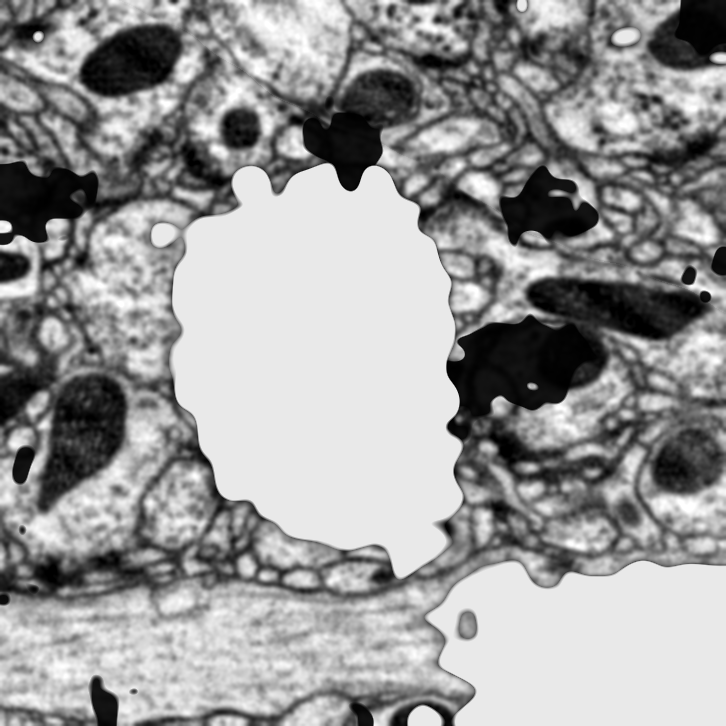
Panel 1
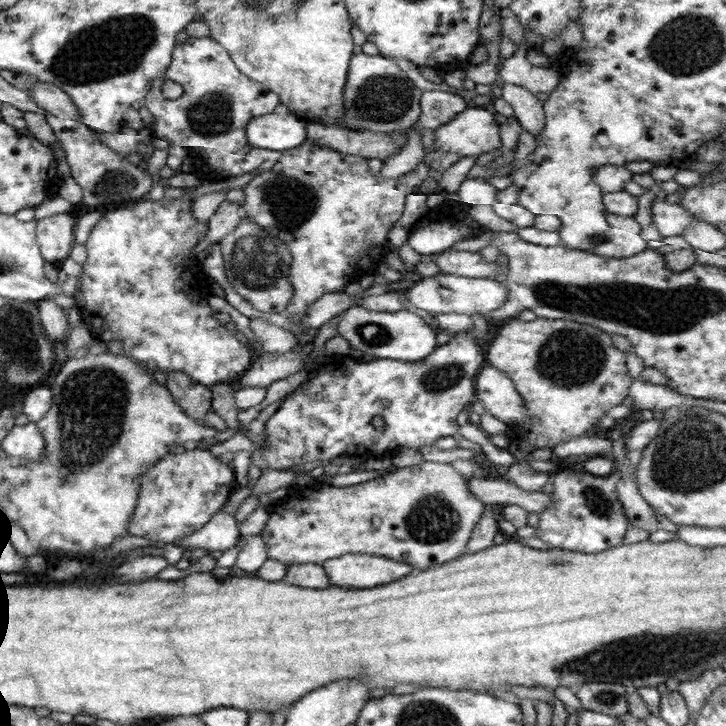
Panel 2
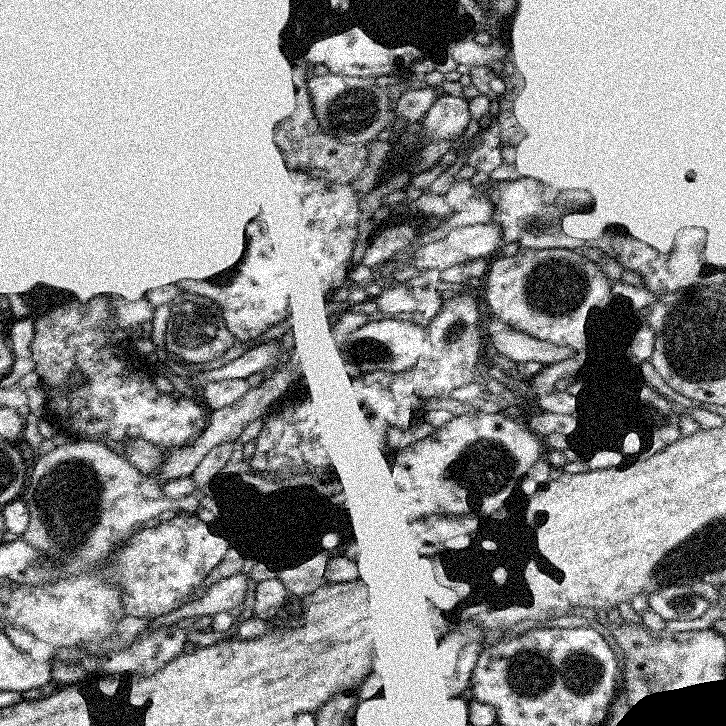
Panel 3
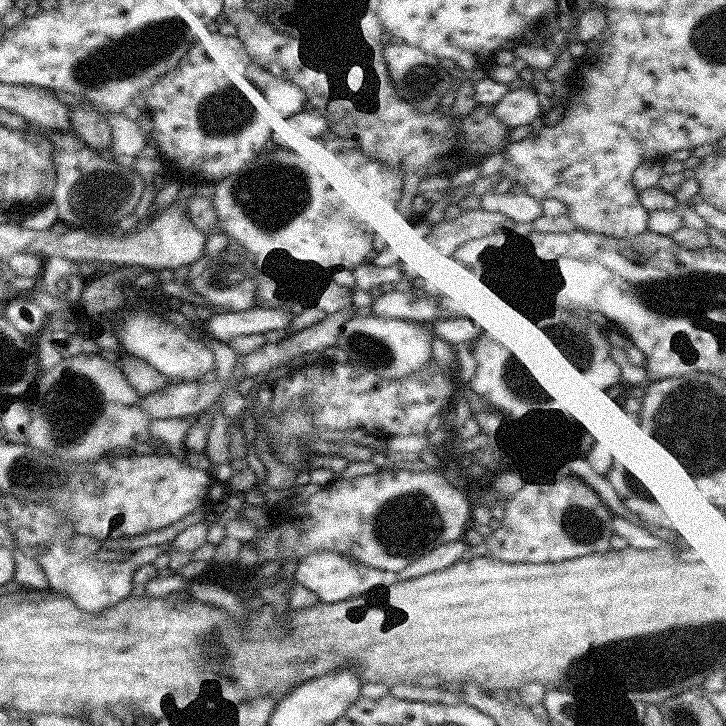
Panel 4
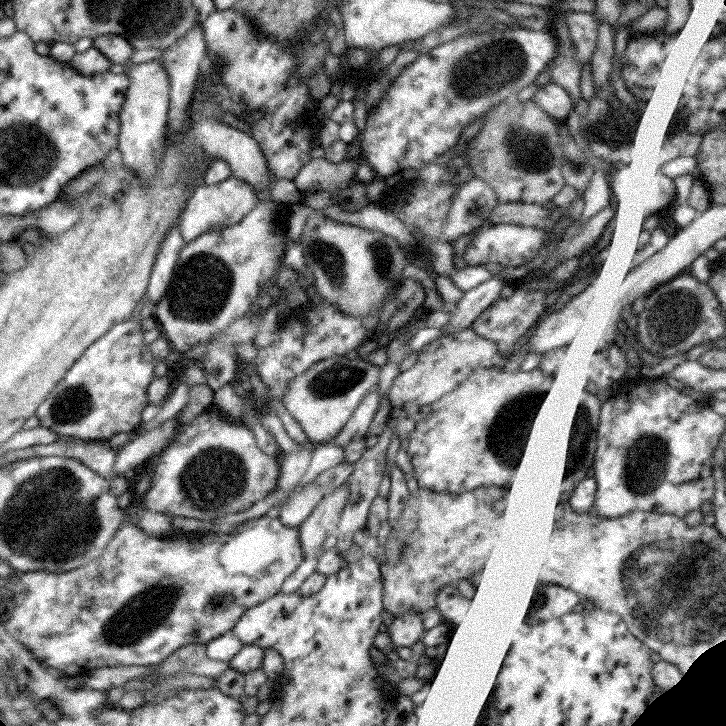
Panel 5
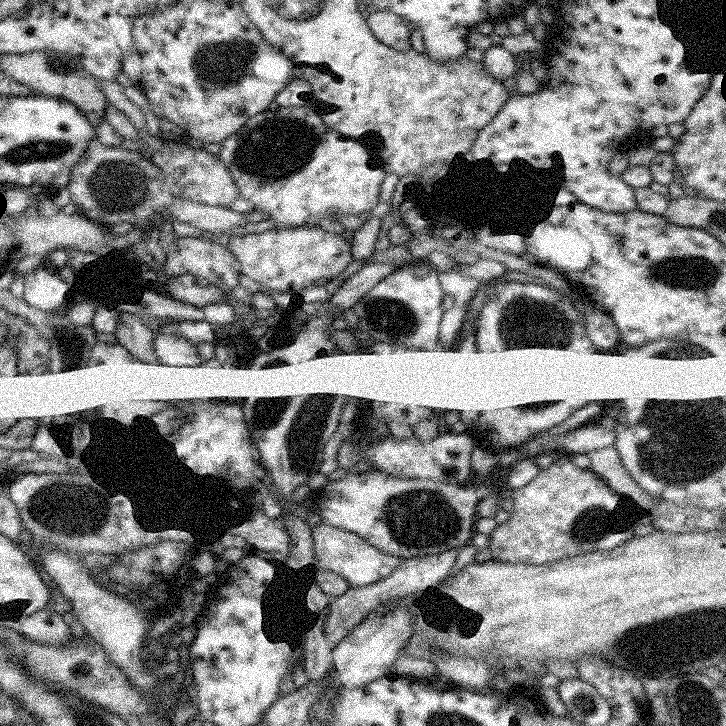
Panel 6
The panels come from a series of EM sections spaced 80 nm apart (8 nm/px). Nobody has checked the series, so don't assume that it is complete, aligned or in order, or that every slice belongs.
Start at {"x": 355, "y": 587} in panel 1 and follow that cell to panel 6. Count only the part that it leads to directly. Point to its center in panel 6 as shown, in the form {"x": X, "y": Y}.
{"x": 339, "y": 552}

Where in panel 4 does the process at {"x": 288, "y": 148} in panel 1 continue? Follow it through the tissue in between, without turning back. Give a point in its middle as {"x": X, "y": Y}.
{"x": 305, "y": 126}

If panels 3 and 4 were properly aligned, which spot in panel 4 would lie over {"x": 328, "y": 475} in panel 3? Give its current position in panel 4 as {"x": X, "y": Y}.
{"x": 327, "y": 449}

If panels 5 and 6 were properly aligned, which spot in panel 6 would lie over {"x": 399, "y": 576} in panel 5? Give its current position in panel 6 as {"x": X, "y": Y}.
{"x": 464, "y": 111}

